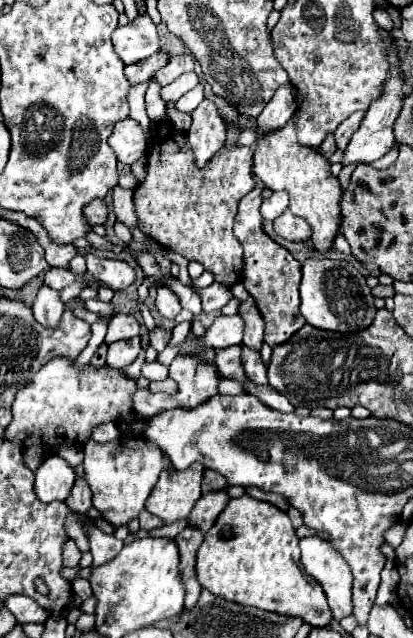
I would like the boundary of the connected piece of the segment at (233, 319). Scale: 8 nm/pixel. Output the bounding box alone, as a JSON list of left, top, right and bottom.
[195,314,243,352]

